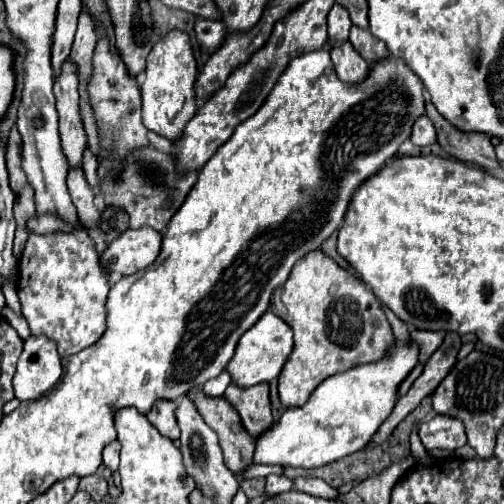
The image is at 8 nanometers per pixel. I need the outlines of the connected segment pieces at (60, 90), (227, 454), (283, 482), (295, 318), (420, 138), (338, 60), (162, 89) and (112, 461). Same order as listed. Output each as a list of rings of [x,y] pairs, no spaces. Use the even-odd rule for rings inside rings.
[[[70,61],[64,63],[62,75],[54,81],[54,97],[56,97],[62,153],[70,167],[80,167],[86,149],[86,133],[80,121],[78,73],[74,63]]]
[[[202,391],[190,393],[188,397],[196,401],[200,415],[216,431],[224,451],[224,463],[240,479],[242,473],[252,465],[256,449],[254,437],[242,427],[238,413],[222,397],[210,399]]]
[[[268,475],[266,477],[266,493],[268,495],[278,495],[284,491],[292,489],[292,479],[288,479],[286,475]]]
[[[310,251],[292,267],[288,281],[280,287],[280,303],[272,303],[270,309],[294,331],[294,349],[278,377],[280,401],[286,407],[304,405],[312,391],[334,373],[380,361],[394,343],[376,295],[322,251]]]
[[[426,115],[420,117],[420,121],[416,121],[412,135],[410,135],[410,141],[412,141],[412,145],[418,145],[418,147],[426,147],[426,145],[432,145],[436,141],[434,125]]]
[[[350,41],[344,43],[328,43],[328,53],[336,67],[336,73],[346,83],[360,83],[366,75],[370,65],[356,53]]]
[[[170,31],[164,41],[158,41],[146,59],[146,81],[142,83],[142,119],[148,131],[154,131],[168,141],[178,141],[184,133],[184,125],[196,113],[196,61],[192,45],[186,33]]]
[[[112,441],[110,445],[104,447],[104,465],[114,473],[118,471],[118,453],[120,453],[120,443]]]

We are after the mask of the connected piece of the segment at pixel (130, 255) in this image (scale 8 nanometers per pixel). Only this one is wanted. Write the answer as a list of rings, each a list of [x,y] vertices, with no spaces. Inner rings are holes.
[[[126,229],[108,241],[100,255],[100,265],[112,273],[132,275],[152,265],[156,253],[160,253],[160,241],[162,235],[156,229]]]

